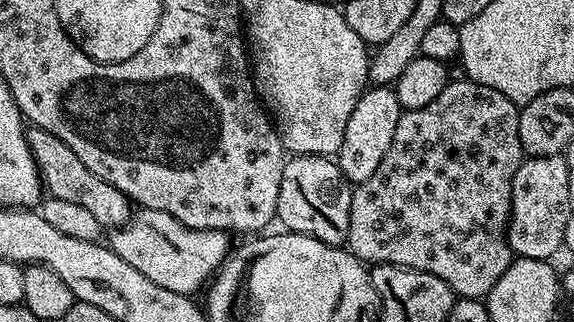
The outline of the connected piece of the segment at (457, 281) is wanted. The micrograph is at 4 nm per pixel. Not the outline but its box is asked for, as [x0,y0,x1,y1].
[347,80,524,299]

